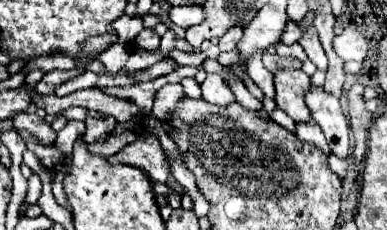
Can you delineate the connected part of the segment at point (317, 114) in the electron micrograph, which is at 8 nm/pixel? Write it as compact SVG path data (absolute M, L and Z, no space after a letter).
M310 86L306 92L306 106L312 112L314 122L322 128L330 150L338 154L340 158L348 158L352 152L350 146L350 126L348 118L342 112L340 100L328 92L324 92L324 86Z

